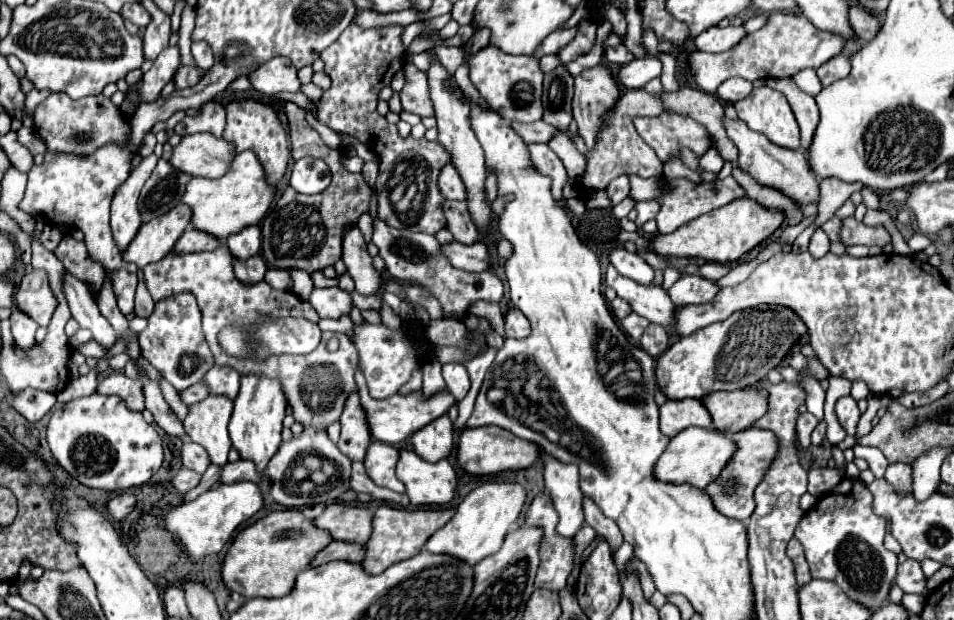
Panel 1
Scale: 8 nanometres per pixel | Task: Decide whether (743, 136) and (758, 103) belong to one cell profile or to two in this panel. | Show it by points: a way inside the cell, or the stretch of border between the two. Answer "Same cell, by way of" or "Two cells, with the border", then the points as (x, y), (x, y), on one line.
Two cells, with the border (739, 119), (744, 121), (749, 126), (749, 129), (756, 131), (758, 134), (765, 135), (771, 143), (785, 149), (800, 150)

